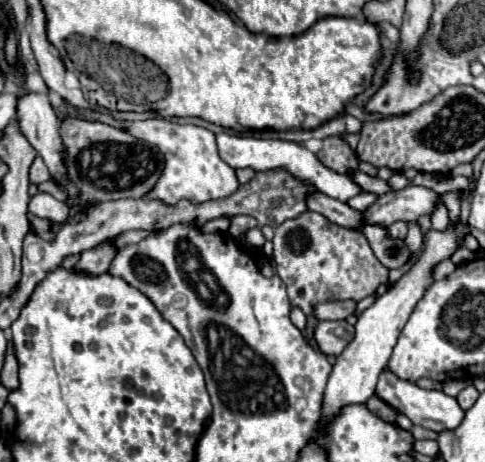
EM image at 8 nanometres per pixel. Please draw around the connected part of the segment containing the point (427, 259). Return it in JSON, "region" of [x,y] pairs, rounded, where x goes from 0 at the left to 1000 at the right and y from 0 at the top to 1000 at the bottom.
{"region":[[[942,485],[942,494],[926,489],[918,502],[901,502],[901,498],[885,498],[876,506],[876,528],[872,528],[872,545],[868,558],[860,563],[860,571],[831,593],[831,602],[802,619],[802,628],[781,641],[773,649],[769,662],[761,662],[736,693],[732,701],[732,732],[720,740],[720,749],[695,771],[695,784],[687,792],[682,818],[674,827],[670,840],[670,866],[666,866],[666,918],[674,909],[687,905],[687,896],[711,879],[711,874],[753,874],[769,853],[773,853],[773,831],[781,810],[798,797],[798,784],[806,775],[806,762],[819,745],[823,719],[831,714],[831,701],[839,697],[839,688],[847,684],[856,658],[868,649],[872,632],[880,628],[880,619],[893,610],[889,602],[889,584],[901,567],[926,558],[934,550],[934,541],[942,537],[942,528],[955,524],[955,489]]]}

